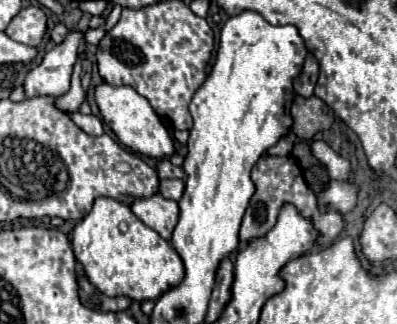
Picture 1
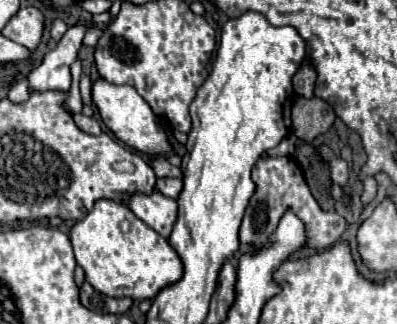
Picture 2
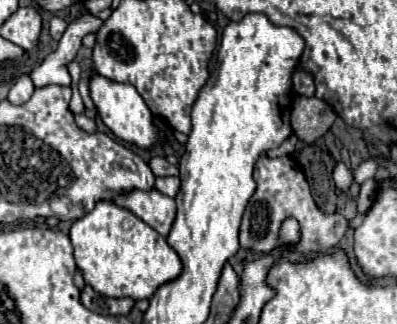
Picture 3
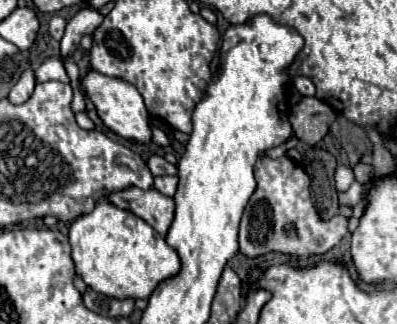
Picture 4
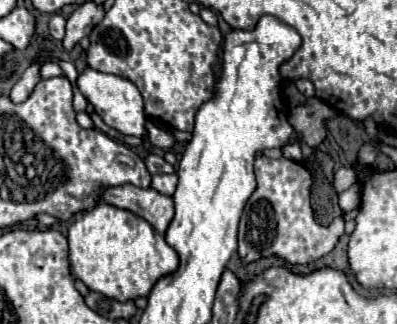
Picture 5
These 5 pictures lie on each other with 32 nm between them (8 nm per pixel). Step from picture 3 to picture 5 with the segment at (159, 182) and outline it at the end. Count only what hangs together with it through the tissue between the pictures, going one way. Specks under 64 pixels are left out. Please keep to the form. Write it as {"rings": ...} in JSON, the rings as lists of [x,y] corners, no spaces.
{"rings":[[[156,174],[152,176],[152,188],[156,188],[158,192],[172,196],[178,184],[178,176],[176,174]]]}

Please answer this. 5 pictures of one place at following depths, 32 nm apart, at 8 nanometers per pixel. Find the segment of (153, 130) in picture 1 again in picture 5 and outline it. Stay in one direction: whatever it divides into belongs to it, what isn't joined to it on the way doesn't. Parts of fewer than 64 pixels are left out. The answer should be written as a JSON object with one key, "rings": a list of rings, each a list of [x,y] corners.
{"rings":[[[86,68],[84,72],[80,72],[78,76],[78,90],[86,96],[86,100],[94,106],[96,114],[114,130],[122,132],[122,134],[132,134],[132,136],[140,136],[144,138],[144,104],[142,104],[142,96],[140,90],[124,76],[116,76],[116,74],[106,74],[106,72],[98,72],[94,68]]]}

